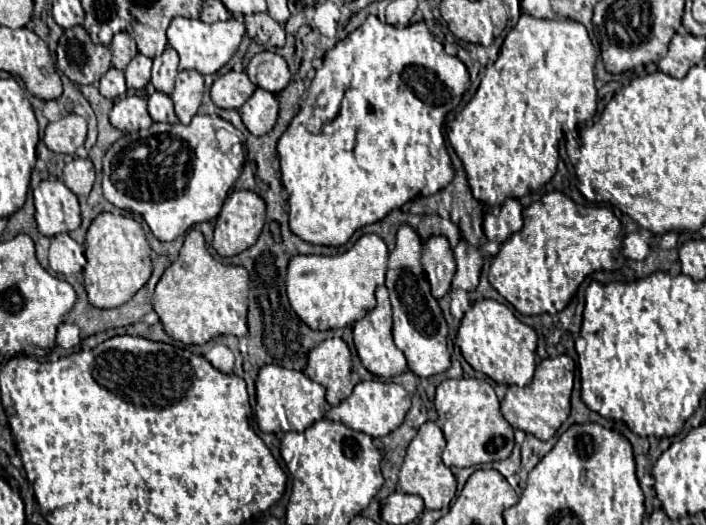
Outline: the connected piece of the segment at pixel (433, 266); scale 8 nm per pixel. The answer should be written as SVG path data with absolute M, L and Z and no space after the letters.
M438 235L438 237L430 237L424 243L424 251L422 251L422 265L424 271L430 279L432 285L432 295L436 299L444 297L450 291L450 281L456 273L456 261L454 261L454 253L450 249L450 243L446 237Z

